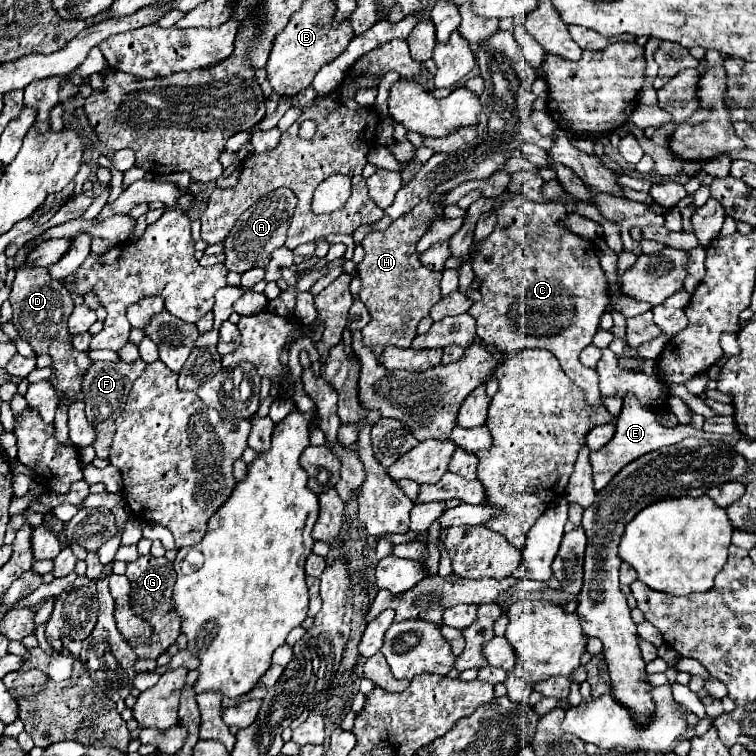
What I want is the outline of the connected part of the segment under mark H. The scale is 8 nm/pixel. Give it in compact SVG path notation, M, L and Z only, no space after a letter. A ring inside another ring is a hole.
M421 200L409 214L393 220L387 230L373 230L361 242L361 246L365 248L365 258L359 264L359 298L371 314L371 322L361 330L361 334L363 344L371 348L373 354L381 354L385 346L409 348L411 340L415 338L419 320L429 316L429 310L441 298L441 272L425 268L419 256L415 256L415 244L425 234L425 226L431 216L433 208L427 200Z

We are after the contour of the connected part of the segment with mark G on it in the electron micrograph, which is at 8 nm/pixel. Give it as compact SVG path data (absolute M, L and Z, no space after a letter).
M151 554L139 556L135 562L127 564L127 578L131 582L131 594L129 594L129 606L133 614L141 616L151 628L151 642L137 642L133 646L133 652L137 654L137 660L155 660L157 656L165 654L167 648L177 640L179 636L179 620L177 614L173 614L173 586L175 586L175 574L173 564L163 558L153 558Z

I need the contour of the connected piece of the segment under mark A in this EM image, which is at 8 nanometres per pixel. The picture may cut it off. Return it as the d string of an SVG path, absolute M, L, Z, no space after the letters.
M279 188L265 198L257 200L251 208L247 208L241 218L235 222L233 230L229 232L229 238L225 240L225 266L231 272L245 272L249 268L267 268L271 252L281 248L287 238L287 228L291 222L291 216L295 212L297 198L289 188Z

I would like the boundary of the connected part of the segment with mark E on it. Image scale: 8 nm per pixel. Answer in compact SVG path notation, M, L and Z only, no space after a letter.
M627 394L625 400L623 400L623 410L621 410L621 416L617 418L615 422L615 436L613 440L603 446L601 450L597 452L591 452L589 460L591 460L591 466L593 466L593 482L595 482L595 490L601 490L603 486L609 484L609 480L613 480L613 476L625 468L629 462L637 460L639 456L651 452L651 450L657 450L661 446L667 446L667 444L673 444L673 442L681 442L683 438L689 438L689 436L695 436L695 438L713 438L711 434L705 434L703 430L695 430L693 426L675 426L675 428L663 428L657 420L655 420L655 414L645 410L637 398L633 394Z

